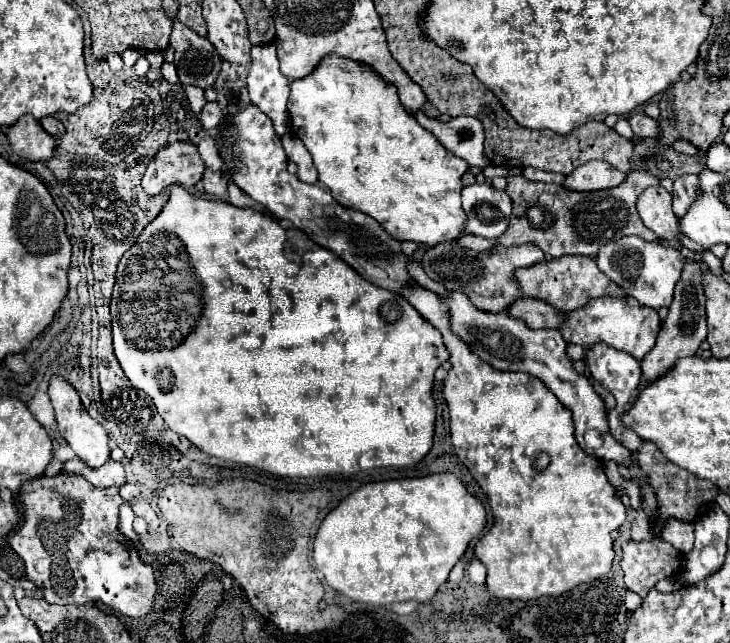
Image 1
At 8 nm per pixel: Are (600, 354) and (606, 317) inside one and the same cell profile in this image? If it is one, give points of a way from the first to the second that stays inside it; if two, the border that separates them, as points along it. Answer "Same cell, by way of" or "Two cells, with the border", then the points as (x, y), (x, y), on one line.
Two cells, with the border (585, 349), (590, 349), (596, 344), (604, 343), (606, 346), (611, 346), (616, 348), (616, 350), (631, 354), (640, 362)

